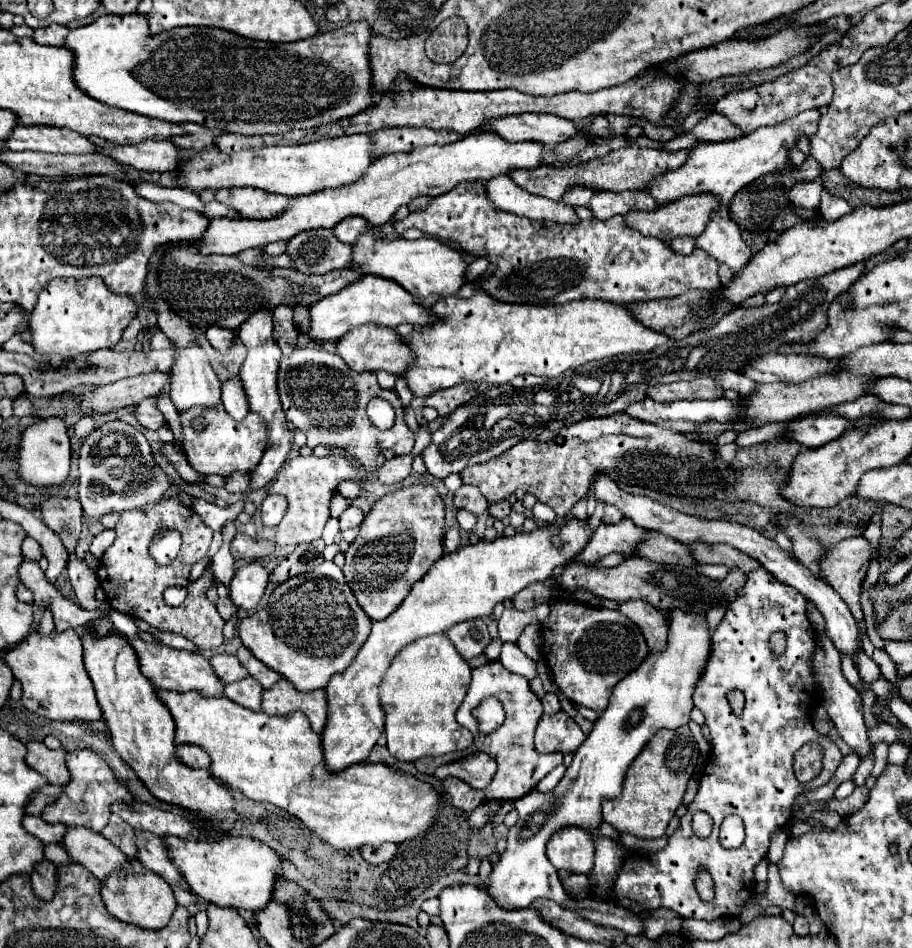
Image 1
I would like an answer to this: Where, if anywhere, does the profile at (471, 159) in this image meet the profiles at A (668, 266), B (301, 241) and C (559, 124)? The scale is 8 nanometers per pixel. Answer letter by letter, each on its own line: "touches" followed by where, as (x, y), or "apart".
A: touches (458, 185)
B: touches (309, 229)
C: touches (511, 141)

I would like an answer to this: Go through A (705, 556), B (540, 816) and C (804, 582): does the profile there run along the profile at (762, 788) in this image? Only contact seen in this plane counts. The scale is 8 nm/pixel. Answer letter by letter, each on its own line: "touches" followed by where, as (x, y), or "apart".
A: touches (752, 569)
B: touches (703, 674)
C: touches (784, 583)

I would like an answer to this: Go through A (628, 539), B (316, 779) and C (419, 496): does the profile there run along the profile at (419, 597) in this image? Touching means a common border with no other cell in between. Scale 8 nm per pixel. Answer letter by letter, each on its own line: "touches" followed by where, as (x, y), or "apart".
A: touches (584, 547)
B: touches (324, 763)
C: touches (410, 589)

